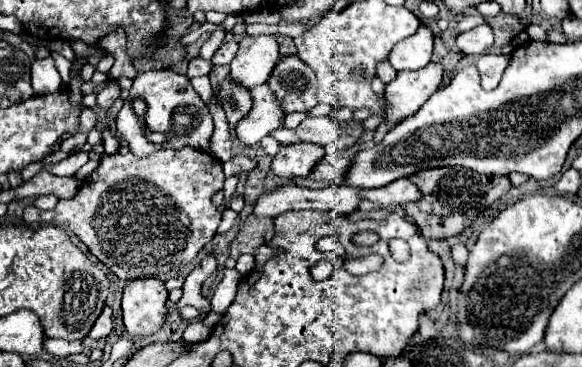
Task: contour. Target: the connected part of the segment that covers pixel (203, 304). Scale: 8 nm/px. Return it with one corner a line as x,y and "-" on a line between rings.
209,255
209,257
205,257
205,259
189,273
189,277
185,279
185,285
183,285
183,297
181,297
179,303
177,303
179,309
185,307
185,305
193,305
193,307
197,307
203,315
211,311
209,299
205,299
205,297
201,295
201,285
203,285
203,281
205,281
213,271
217,271
217,267
219,267
217,259
215,259
213,255

